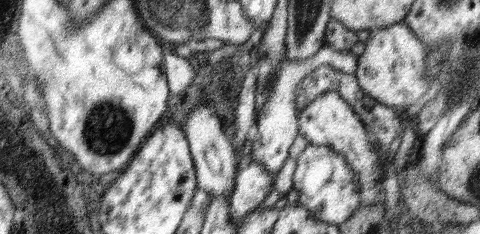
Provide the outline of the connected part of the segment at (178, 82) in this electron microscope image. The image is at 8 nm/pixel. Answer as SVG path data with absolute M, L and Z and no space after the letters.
M163 43L163 61L165 61L165 75L171 95L185 93L185 90L195 77L195 71L188 59L178 57L171 46Z

